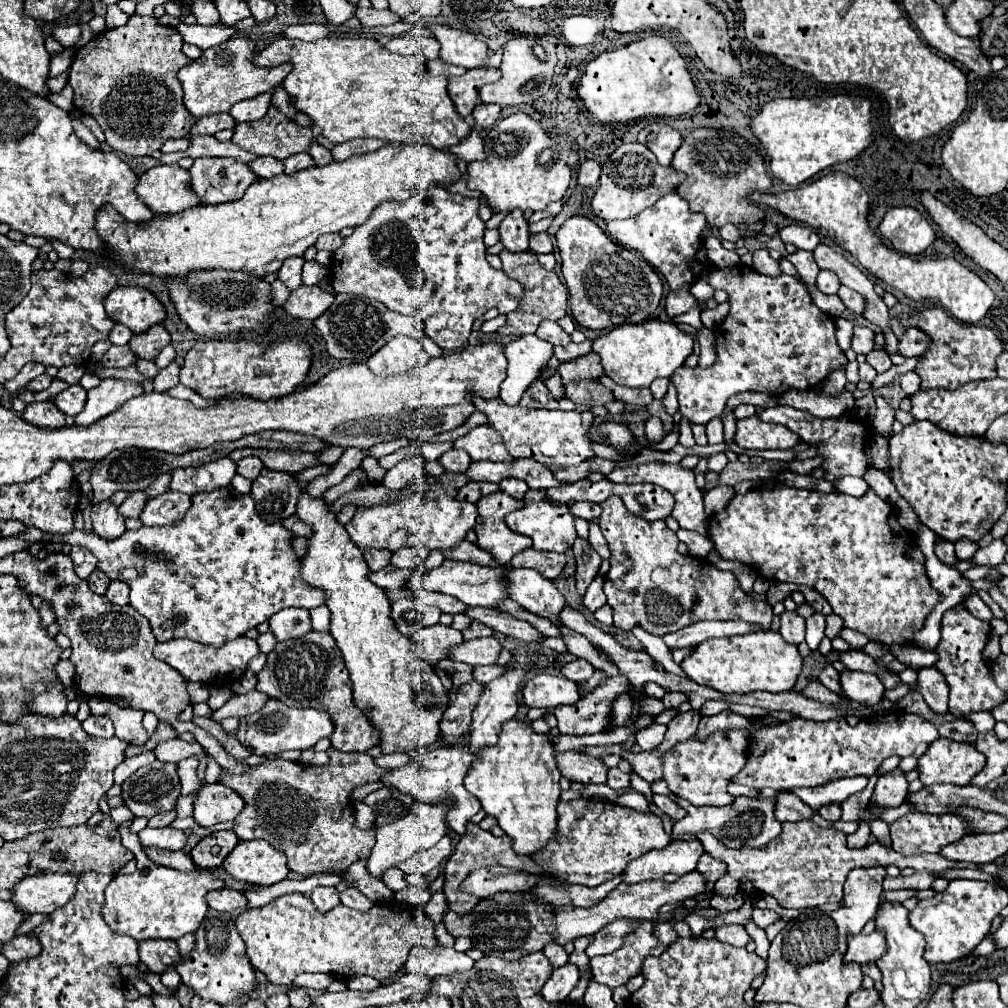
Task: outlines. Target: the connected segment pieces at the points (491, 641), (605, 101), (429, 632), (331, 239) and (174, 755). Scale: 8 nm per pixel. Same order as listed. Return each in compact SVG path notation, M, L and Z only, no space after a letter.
M480 637L472 641L464 641L460 647L452 649L452 655L448 659L462 661L468 665L492 665L498 659L502 645L494 637Z
M650 35L622 49L598 55L586 65L578 83L578 95L600 123L634 123L648 115L678 117L690 113L700 103L686 61L672 41L662 35Z
M432 625L432 627L424 627L418 633L412 635L412 641L418 643L424 651L422 659L430 665L436 665L438 661L446 659L448 649L452 645L460 645L462 643L462 633L452 629L452 627L444 627L444 625Z
M328 233L324 237L320 237L316 241L316 249L326 249L326 251L336 251L340 245L344 243L344 239L338 233Z
M174 737L174 739L168 739L168 741L158 743L158 745L154 747L154 755L156 755L156 759L160 759L160 761L178 763L178 761L182 761L182 759L186 759L186 757L196 757L196 759L200 759L200 757L206 755L206 753L204 753L204 749L202 749L200 743L186 743L186 741L182 741L182 739Z

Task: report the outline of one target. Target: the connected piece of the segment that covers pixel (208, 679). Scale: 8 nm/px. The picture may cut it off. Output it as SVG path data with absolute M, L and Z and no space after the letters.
M248 637L228 641L222 647L210 647L210 645L190 641L190 639L172 639L172 641L164 641L164 643L156 643L156 647L154 647L154 657L156 659L174 667L186 681L204 683L208 687L226 685L226 683L236 681L238 677L244 675L250 659L256 657L256 655L258 655L258 643L248 639Z

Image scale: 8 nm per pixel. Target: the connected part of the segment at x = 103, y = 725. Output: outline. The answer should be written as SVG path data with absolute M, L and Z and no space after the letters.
M90 715L82 723L82 727L92 737L102 737L102 739L114 737L114 725L112 725L112 721L108 717L102 717L102 715Z

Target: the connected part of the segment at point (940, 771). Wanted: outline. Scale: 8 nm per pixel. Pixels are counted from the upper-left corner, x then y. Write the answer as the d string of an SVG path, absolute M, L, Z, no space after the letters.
M938 739L920 757L918 771L924 785L952 783L968 785L974 775L978 775L986 765L986 757L976 751L972 743L956 743L948 739Z

